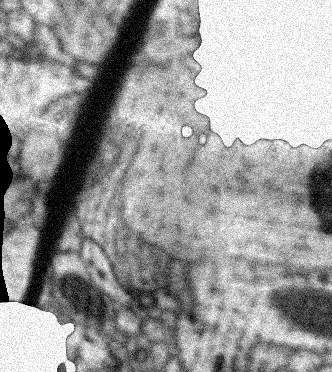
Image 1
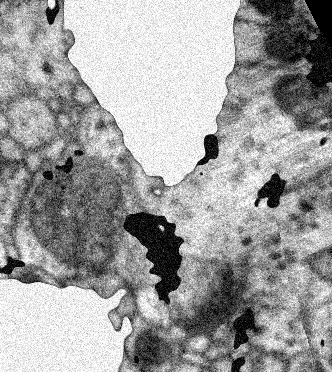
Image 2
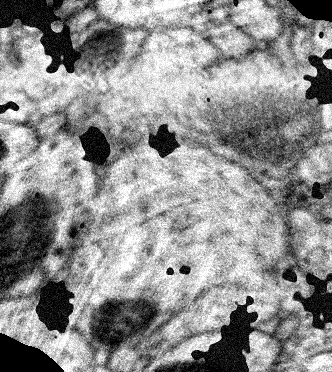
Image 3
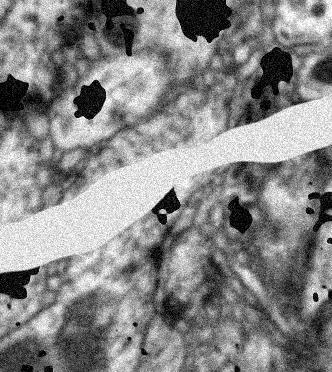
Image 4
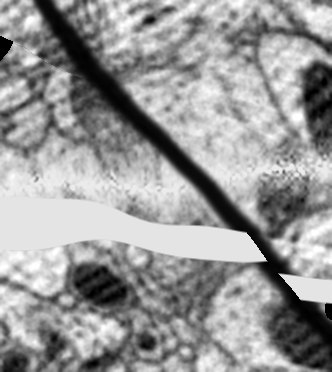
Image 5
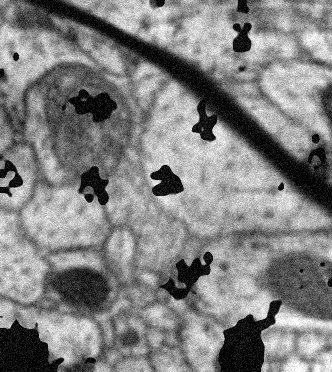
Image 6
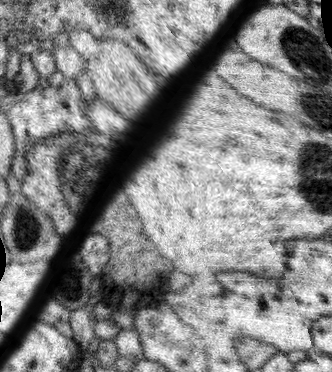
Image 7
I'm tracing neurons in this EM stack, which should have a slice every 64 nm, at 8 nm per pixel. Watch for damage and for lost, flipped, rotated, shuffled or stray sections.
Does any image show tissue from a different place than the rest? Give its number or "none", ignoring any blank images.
4

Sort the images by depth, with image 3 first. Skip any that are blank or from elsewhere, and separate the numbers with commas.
3, 5, 6, 1, 2, 7

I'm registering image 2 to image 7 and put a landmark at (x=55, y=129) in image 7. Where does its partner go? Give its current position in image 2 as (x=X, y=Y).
(x=21, y=206)

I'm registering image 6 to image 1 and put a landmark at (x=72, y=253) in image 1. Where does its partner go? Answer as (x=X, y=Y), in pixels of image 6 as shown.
(x=91, y=248)

